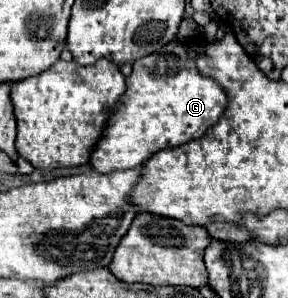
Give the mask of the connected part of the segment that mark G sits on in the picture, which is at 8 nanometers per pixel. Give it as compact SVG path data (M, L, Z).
M171 41L157 53L133 63L133 73L127 77L127 91L121 97L119 109L109 117L103 139L91 153L91 165L101 173L141 167L155 153L205 135L223 115L227 101L225 89L199 73L189 47Z

